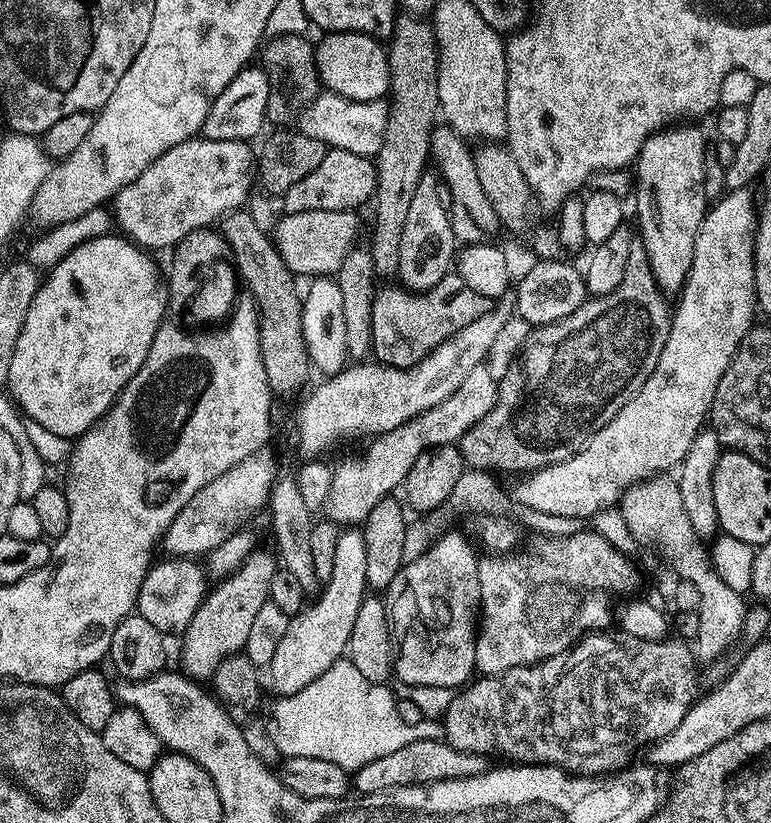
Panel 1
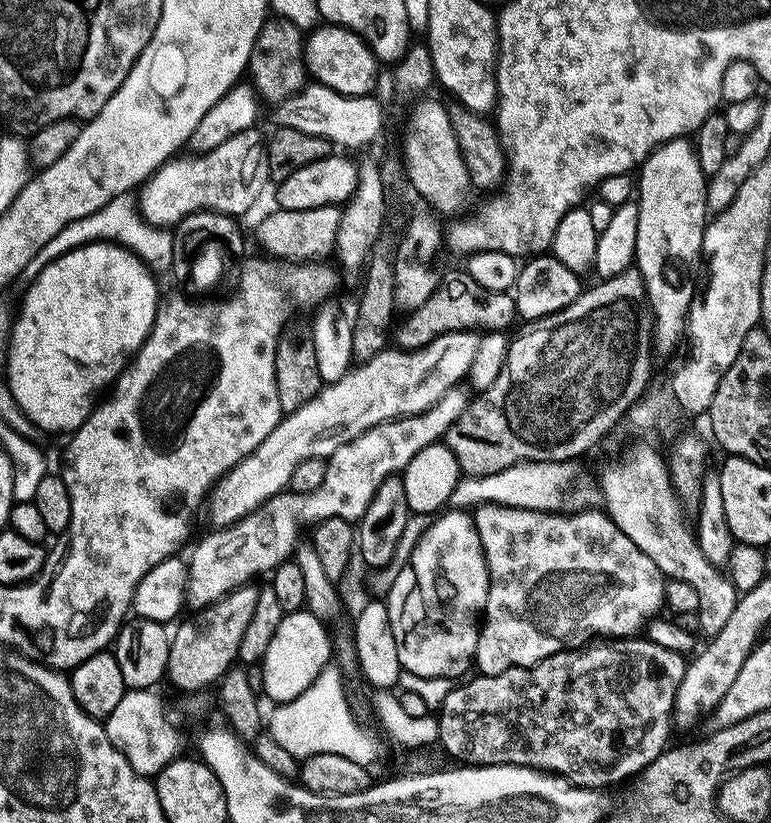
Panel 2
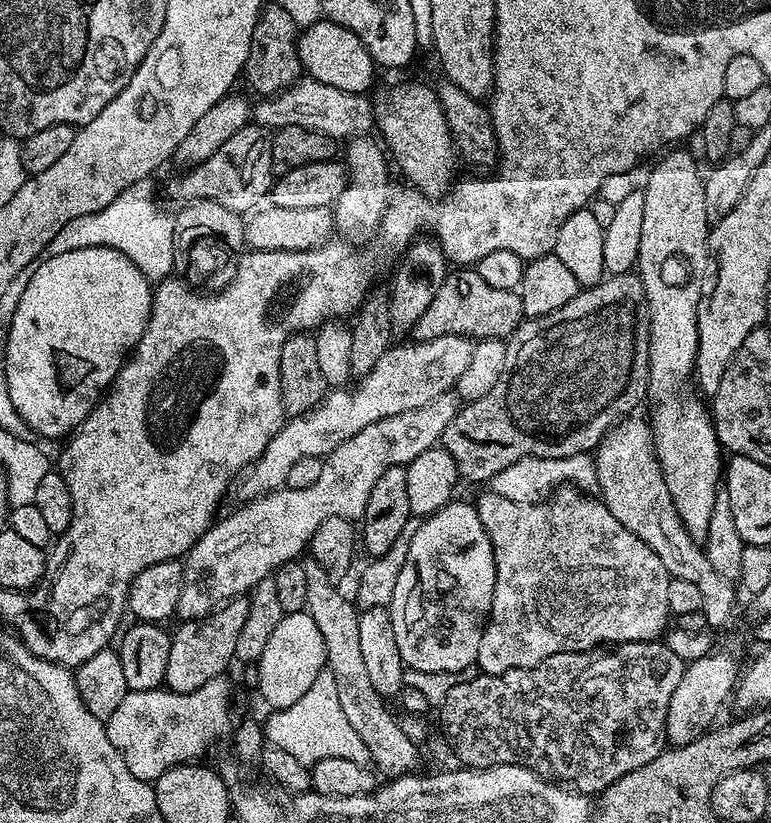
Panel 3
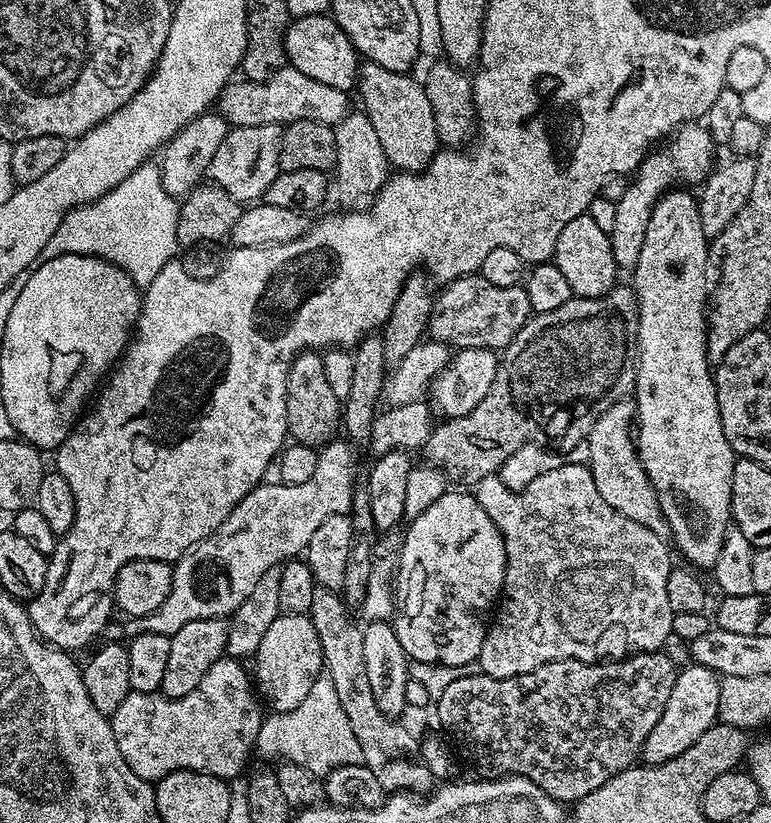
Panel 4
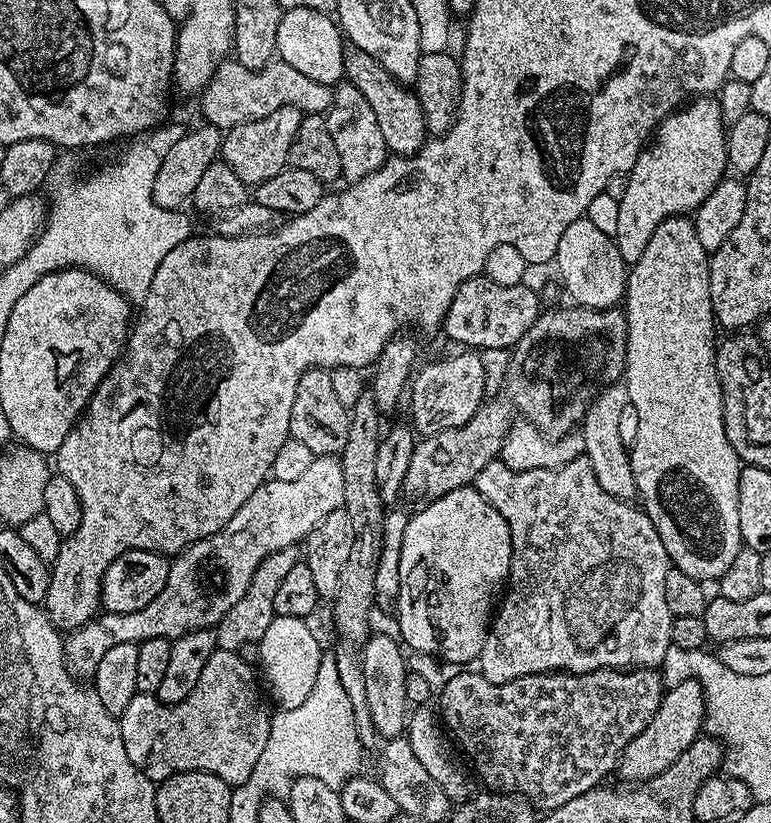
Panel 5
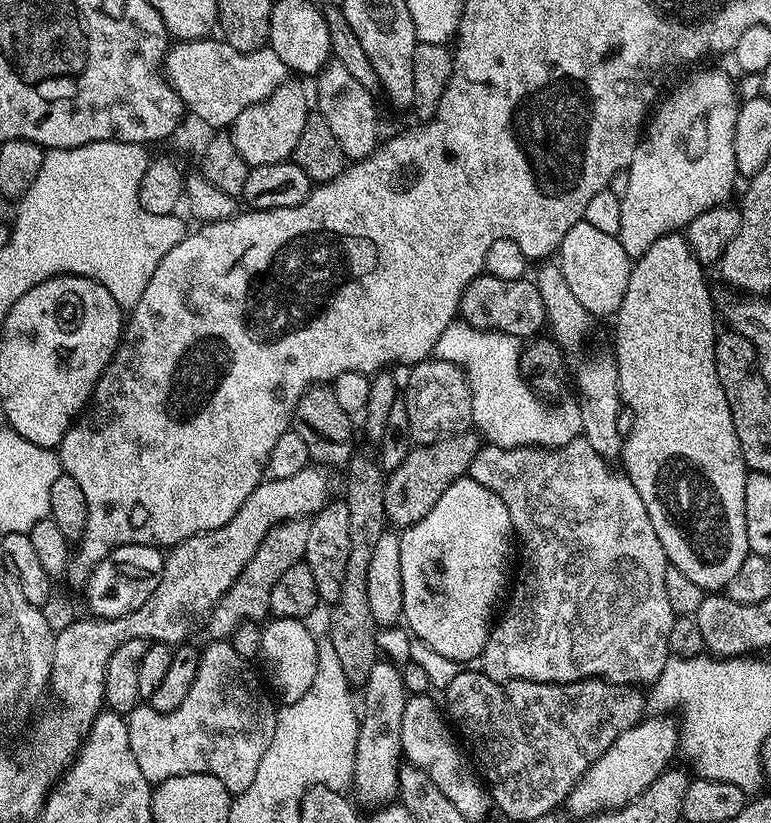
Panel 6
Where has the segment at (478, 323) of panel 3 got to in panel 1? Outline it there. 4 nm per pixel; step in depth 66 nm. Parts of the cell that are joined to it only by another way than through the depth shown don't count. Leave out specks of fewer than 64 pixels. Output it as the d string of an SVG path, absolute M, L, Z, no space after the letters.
M449 274L446 278L442 278L442 282L438 282L438 286L434 286L428 292L409 292L403 286L395 287L384 289L381 287L373 298L371 351L376 354L388 352L387 359L398 362L401 368L410 367L420 359L426 358L431 351L441 346L442 342L446 342L464 326L469 326L470 322L480 319L490 307L489 297L470 290L470 286L466 286L466 282L459 274Z

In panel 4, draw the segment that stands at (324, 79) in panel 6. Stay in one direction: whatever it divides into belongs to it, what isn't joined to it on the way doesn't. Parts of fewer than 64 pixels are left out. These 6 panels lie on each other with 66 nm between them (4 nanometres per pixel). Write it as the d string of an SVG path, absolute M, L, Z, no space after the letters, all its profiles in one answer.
M363 110L349 111L347 116L334 126L337 157L334 169L334 194L343 209L350 210L367 205L385 184L390 175L390 165L385 150Z

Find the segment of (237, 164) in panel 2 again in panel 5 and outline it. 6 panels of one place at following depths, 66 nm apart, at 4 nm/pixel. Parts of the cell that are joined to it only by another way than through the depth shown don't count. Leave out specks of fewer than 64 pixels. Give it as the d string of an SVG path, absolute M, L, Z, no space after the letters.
M279 108L274 114L266 114L266 118L242 122L227 129L222 136L222 159L228 169L242 183L255 186L289 167L290 142L294 142L294 134L298 134L301 115L299 108Z

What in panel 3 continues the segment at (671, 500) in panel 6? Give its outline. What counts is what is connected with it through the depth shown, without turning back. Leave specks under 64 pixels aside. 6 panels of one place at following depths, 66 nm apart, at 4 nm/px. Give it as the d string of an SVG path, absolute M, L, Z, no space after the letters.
M668 150L664 157L657 162L652 168L652 173L642 184L644 194L644 205L642 206L642 242L640 243L640 259L638 261L638 275L644 293L646 294L646 302L648 303L648 390L650 400L656 405L652 408L652 416L650 415L650 427L652 429L652 447L656 453L656 460L660 463L662 470L662 478L666 478L666 490L670 490L670 498L674 502L674 506L678 510L678 518L682 518L682 522L686 526L686 530L697 542L702 542L708 537L708 523L710 522L710 514L712 513L712 501L717 495L718 489L722 484L722 456L720 460L720 452L722 453L722 445L719 438L716 437L716 426L710 419L710 412L707 407L704 408L696 400L687 400L680 391L684 388L684 383L690 380L690 377L696 371L696 355L699 346L699 322L697 320L697 311L701 307L702 301L706 296L706 284L704 288L704 275L709 275L710 260L708 264L708 256L710 257L710 221L706 214L706 190L704 189L704 176L702 172L696 169L696 160L688 152L672 152L676 150Z

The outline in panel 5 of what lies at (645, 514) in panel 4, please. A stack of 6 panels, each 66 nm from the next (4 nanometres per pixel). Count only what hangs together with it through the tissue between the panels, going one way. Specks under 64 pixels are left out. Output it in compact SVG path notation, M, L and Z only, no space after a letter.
M604 386L597 391L592 405L588 407L588 412L584 415L582 433L584 432L584 452L583 455L590 462L594 470L594 476L598 478L598 484L602 490L619 500L631 501L636 493L636 483L634 482L634 470L632 469L632 458L629 445L624 444L624 432L620 427L624 424L624 411L629 411L628 392L623 386Z

